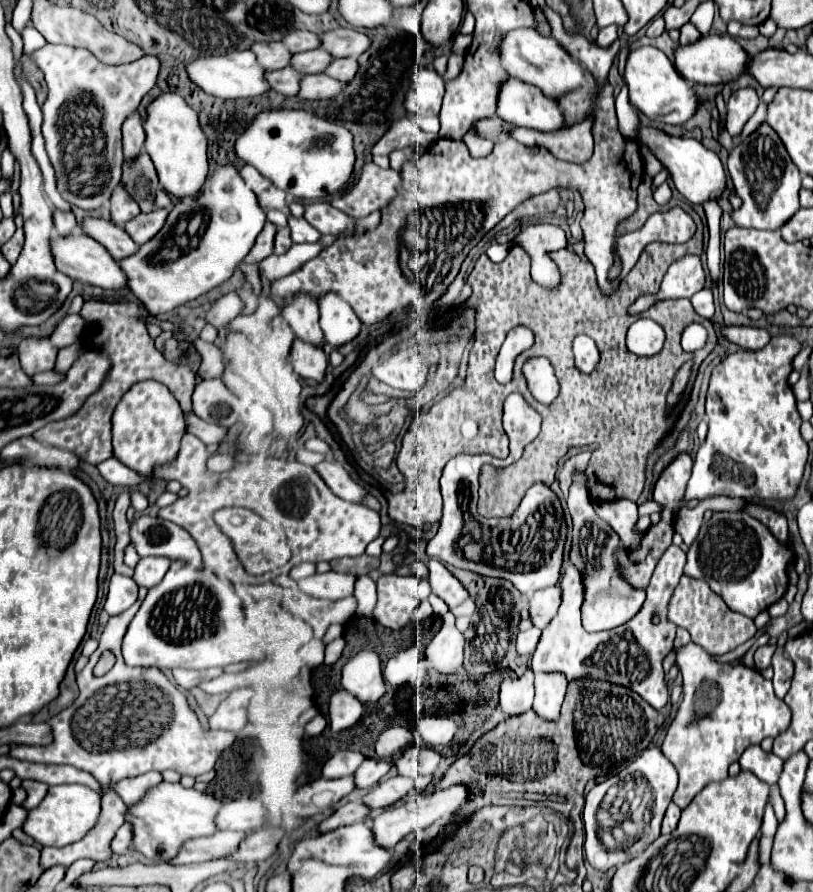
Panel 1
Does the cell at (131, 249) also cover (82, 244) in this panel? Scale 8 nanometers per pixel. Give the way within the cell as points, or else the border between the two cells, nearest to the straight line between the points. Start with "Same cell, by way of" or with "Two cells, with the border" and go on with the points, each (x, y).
Two cells, with the border (81, 232), (89, 235), (89, 237), (93, 237), (93, 239), (96, 239), (119, 262)

